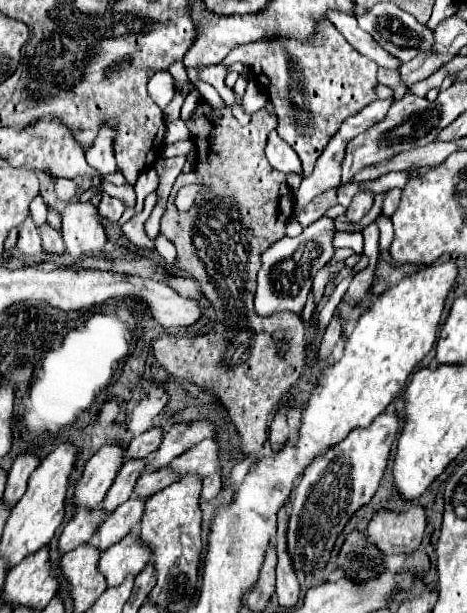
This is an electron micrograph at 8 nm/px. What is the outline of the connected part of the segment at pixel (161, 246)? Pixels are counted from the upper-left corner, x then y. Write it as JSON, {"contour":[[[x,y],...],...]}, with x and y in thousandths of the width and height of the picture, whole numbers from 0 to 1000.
{"contour":[[[338,387],[330,396],[334,396],[334,409],[343,409],[347,423],[351,423],[360,432],[368,432],[368,429],[377,426],[377,406],[373,406],[373,400],[360,396],[360,390],[351,390],[351,387]]]}

